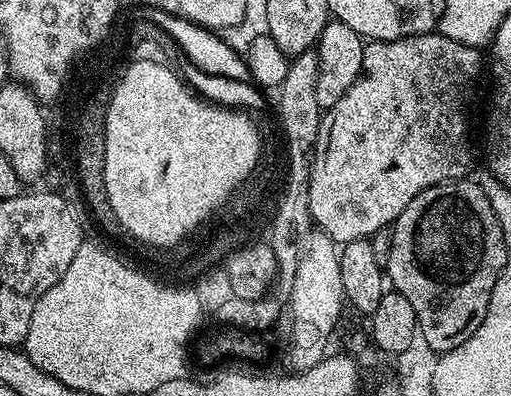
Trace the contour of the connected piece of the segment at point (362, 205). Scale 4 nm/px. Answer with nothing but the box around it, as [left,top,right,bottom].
[310,32,482,244]

